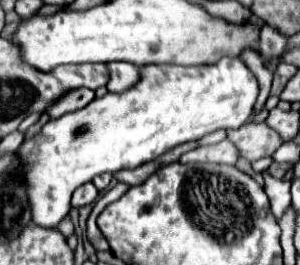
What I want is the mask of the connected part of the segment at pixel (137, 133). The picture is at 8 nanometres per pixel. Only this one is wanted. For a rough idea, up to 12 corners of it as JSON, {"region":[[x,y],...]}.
{"region":[[239,58],[141,66],[17,150],[33,222],[253,114]]}

